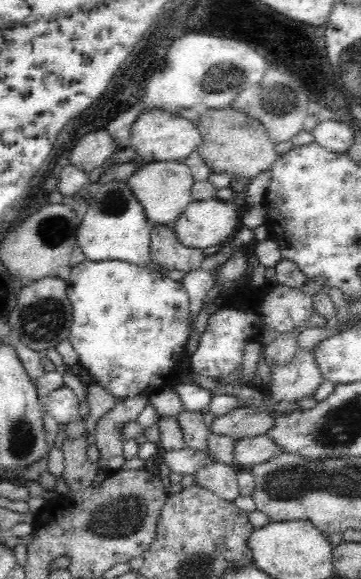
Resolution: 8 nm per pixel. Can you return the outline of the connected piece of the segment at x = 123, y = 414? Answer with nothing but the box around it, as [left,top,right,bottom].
[93,392,150,468]

